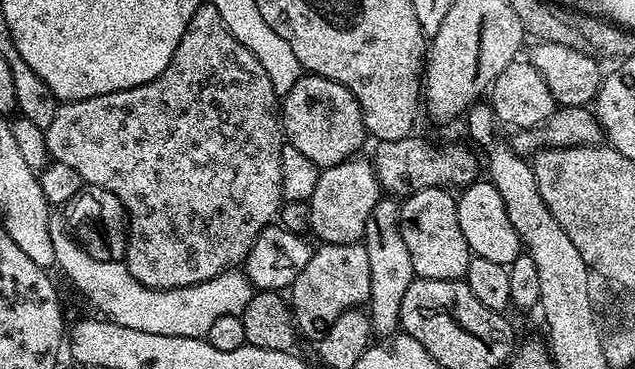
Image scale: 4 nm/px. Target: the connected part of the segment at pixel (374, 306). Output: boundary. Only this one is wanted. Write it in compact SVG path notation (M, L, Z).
M382 198L371 206L363 243L371 265L371 294L367 301L369 321L378 337L388 338L398 331L401 319L399 306L403 306L403 294L415 279L411 266L411 253L403 243L401 233L401 204L393 198Z

